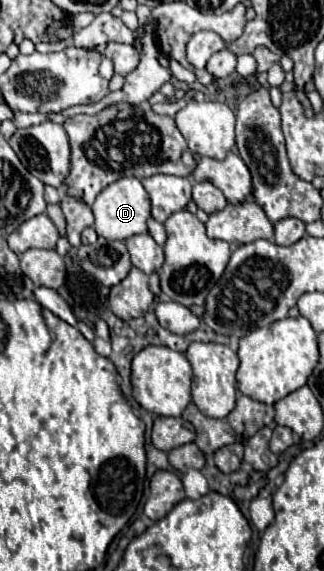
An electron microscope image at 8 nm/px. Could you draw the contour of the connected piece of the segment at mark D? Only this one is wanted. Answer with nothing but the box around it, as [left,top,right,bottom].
[93,176,151,240]

